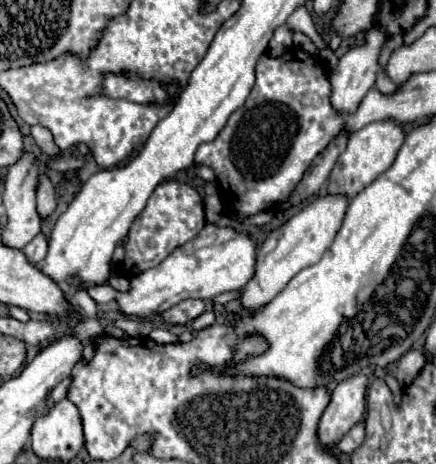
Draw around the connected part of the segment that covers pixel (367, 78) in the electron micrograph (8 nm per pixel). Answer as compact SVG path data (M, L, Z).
M372 27L370 31L366 31L366 41L364 41L364 45L352 47L346 55L340 57L338 67L334 67L334 69L328 73L328 79L330 79L330 85L332 85L330 103L332 103L334 111L338 111L338 113L342 113L342 115L354 113L354 111L358 109L360 101L364 99L364 95L374 87L374 83L376 83L376 73L378 73L378 55L380 55L380 49L382 49L384 39L386 39L386 35L384 35L378 27Z

